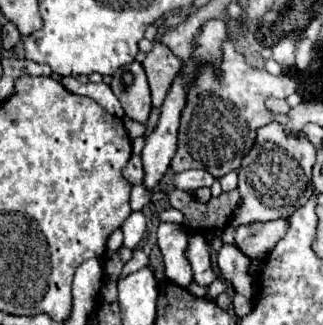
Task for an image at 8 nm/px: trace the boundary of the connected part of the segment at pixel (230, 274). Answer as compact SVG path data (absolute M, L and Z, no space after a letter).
M224 244L218 252L218 268L222 278L234 288L234 292L252 298L254 294L254 278L248 272L250 258L244 256L234 244Z

